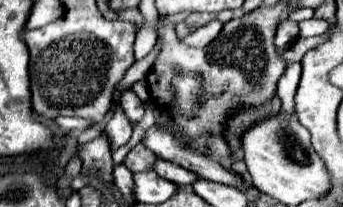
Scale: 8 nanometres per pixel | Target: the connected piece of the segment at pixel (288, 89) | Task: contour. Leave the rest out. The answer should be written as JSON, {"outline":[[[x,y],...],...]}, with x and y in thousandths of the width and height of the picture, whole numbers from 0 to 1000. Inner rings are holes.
{"outline":[[[848,300],[837,309],[825,367],[808,396],[808,454],[819,464],[825,541],[854,541],[854,454],[866,444],[872,367],[878,367],[878,300]]]}

